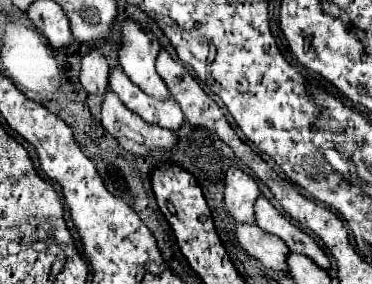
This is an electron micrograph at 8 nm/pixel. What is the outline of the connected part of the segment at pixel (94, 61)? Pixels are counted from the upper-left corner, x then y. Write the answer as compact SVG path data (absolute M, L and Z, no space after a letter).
M90 48L90 52L82 58L80 84L90 94L104 94L108 90L108 62L98 48Z

